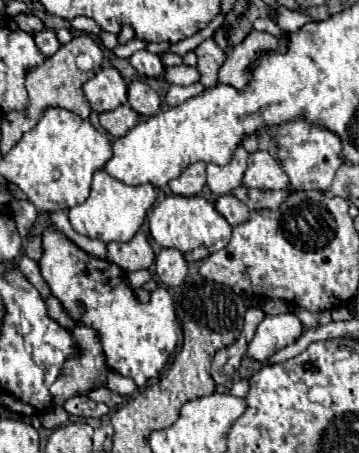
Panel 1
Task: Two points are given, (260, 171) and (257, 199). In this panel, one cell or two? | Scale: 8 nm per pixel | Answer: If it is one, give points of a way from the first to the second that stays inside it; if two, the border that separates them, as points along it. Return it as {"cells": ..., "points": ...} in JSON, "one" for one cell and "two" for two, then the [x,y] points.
{"cells":"two","points":[[243,184],[246,187],[266,191],[277,191],[280,189],[290,188]]}

